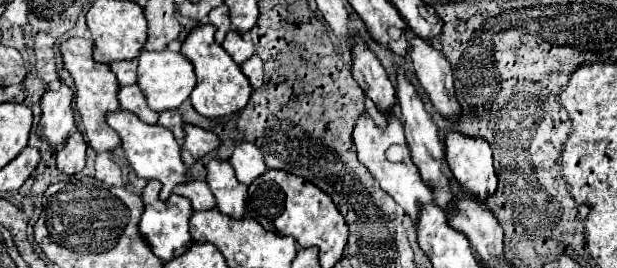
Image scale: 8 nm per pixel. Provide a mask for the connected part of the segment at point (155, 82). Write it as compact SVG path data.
M169 49L161 53L151 53L151 51L141 51L139 57L139 67L137 67L137 85L141 87L147 107L153 109L155 113L177 109L193 91L195 87L195 73L193 65L181 55L173 53Z

